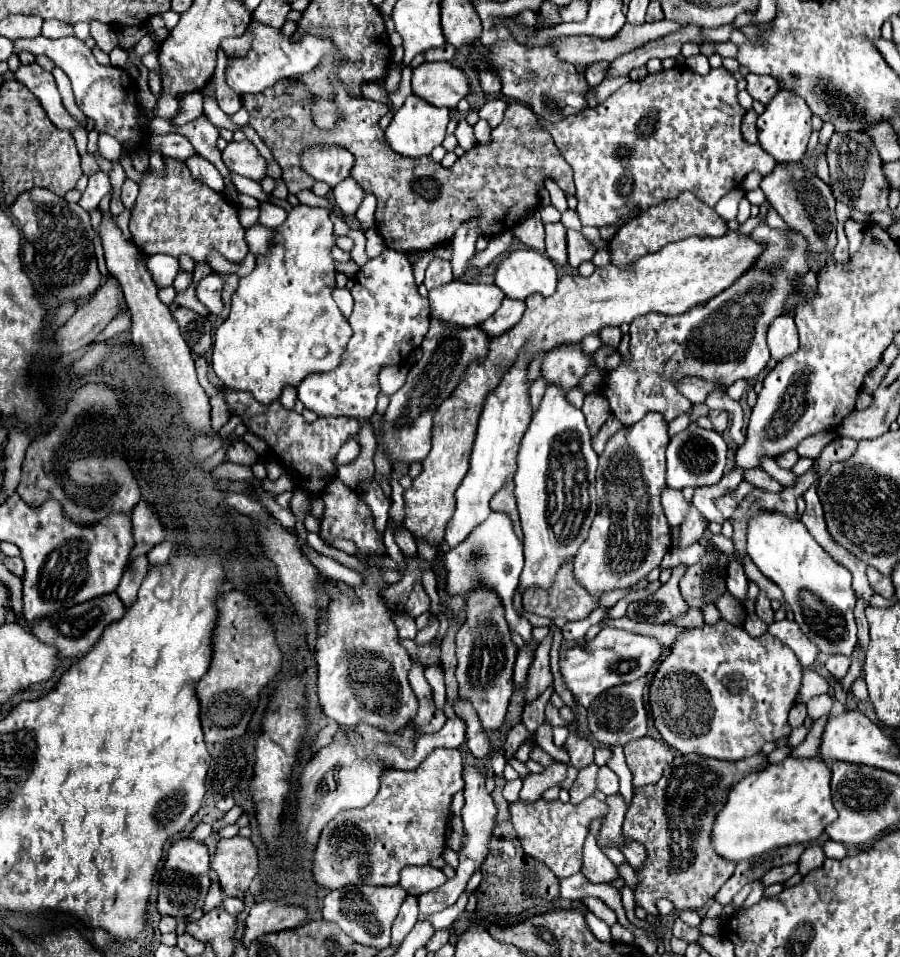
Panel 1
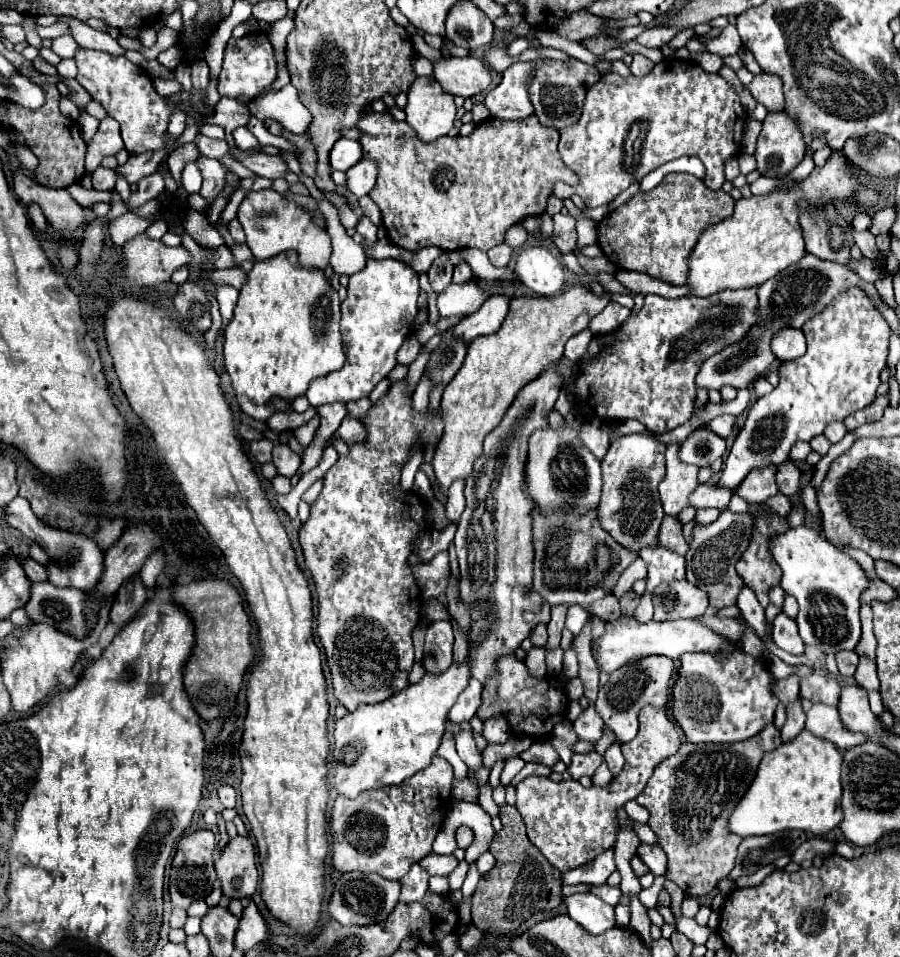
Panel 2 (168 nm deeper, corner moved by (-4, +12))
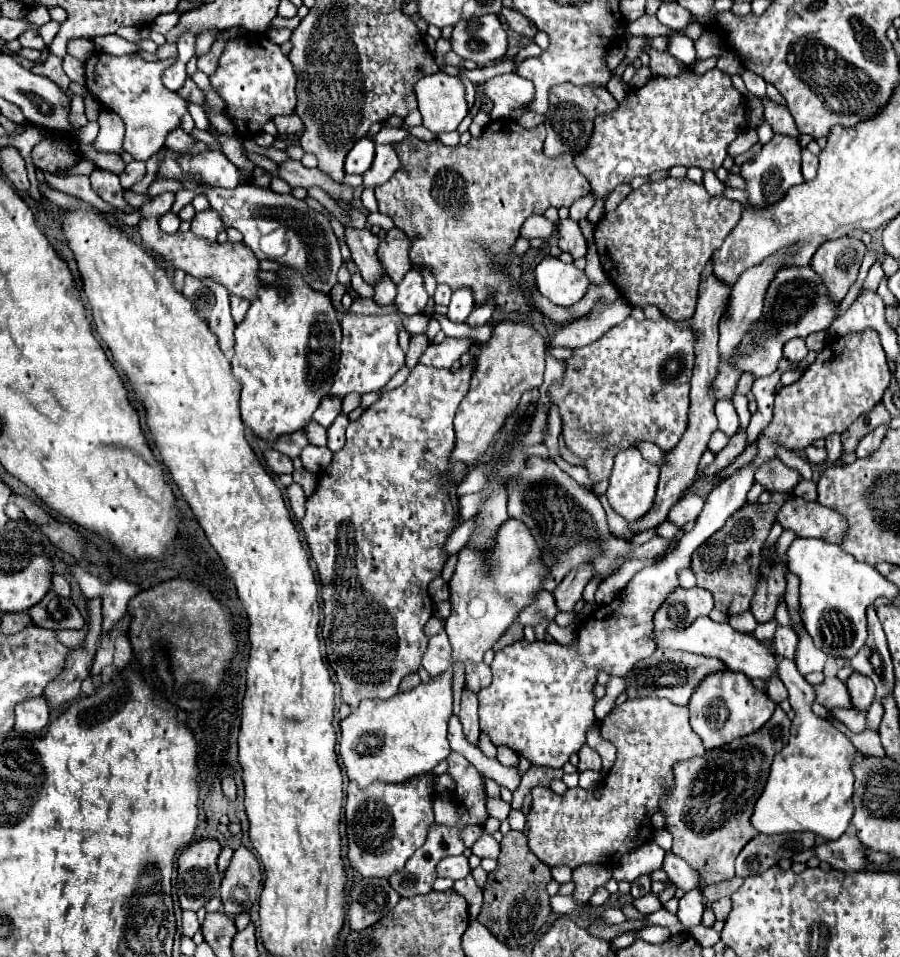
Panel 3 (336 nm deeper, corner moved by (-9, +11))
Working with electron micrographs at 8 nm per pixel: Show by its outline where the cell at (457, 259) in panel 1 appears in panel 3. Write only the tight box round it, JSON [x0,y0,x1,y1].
[447,287,475,321]

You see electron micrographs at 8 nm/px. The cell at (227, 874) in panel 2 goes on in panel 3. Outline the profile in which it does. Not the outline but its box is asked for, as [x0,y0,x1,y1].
[221,847,261,917]

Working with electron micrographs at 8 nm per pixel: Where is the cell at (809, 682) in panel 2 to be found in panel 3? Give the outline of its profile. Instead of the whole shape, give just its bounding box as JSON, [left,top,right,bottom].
[813,677,851,709]

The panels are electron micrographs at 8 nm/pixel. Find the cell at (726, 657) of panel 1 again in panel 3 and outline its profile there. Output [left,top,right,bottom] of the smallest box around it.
[687,669,777,749]

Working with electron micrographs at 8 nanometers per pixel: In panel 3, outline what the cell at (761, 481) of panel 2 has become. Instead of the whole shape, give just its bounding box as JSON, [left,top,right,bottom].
[755,461,799,493]

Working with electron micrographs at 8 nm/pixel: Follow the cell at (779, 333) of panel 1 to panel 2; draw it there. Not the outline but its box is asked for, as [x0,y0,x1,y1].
[772,328,806,360]

